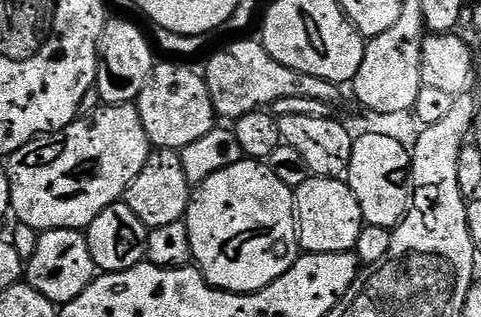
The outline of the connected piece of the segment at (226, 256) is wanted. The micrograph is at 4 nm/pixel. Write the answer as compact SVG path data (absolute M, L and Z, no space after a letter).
M242 158L228 169L212 173L193 188L186 210L185 225L192 245L192 259L206 282L219 291L249 293L276 281L298 260L298 224L294 213L294 193L265 162Z

